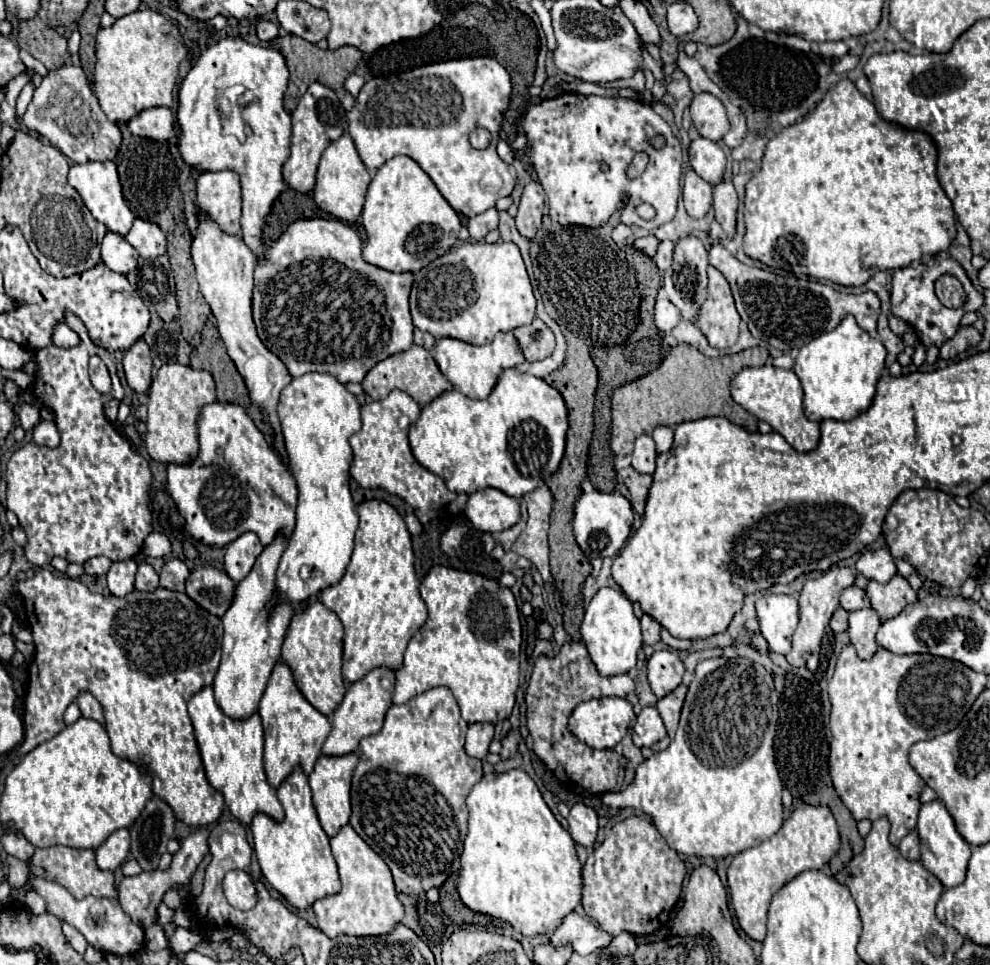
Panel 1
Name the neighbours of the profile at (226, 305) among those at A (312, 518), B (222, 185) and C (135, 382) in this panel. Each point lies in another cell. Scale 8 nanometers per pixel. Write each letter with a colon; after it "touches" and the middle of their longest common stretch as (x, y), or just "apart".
A: touches (280, 425)
B: touches (218, 226)
C: apart

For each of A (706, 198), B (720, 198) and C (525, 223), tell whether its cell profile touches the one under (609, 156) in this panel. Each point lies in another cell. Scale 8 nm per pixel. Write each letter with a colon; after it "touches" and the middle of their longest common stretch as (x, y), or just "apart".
A: touches (680, 185)
B: apart
C: touches (544, 192)

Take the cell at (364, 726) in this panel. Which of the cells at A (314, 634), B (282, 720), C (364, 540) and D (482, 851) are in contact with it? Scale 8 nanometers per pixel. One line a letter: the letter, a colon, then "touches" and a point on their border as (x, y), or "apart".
A: touches (340, 701)
B: touches (327, 736)
C: touches (370, 670)
D: apart

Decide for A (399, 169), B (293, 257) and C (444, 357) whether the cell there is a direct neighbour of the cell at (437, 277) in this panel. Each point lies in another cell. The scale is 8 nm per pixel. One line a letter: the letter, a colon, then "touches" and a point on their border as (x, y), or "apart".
A: touches (436, 258)
B: touches (409, 303)
C: touches (474, 344)

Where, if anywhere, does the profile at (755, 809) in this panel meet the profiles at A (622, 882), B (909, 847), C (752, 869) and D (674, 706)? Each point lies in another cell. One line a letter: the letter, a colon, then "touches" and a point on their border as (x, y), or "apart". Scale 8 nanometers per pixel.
A: touches (660, 833)
B: apart
C: touches (759, 842)
D: touches (681, 710)

